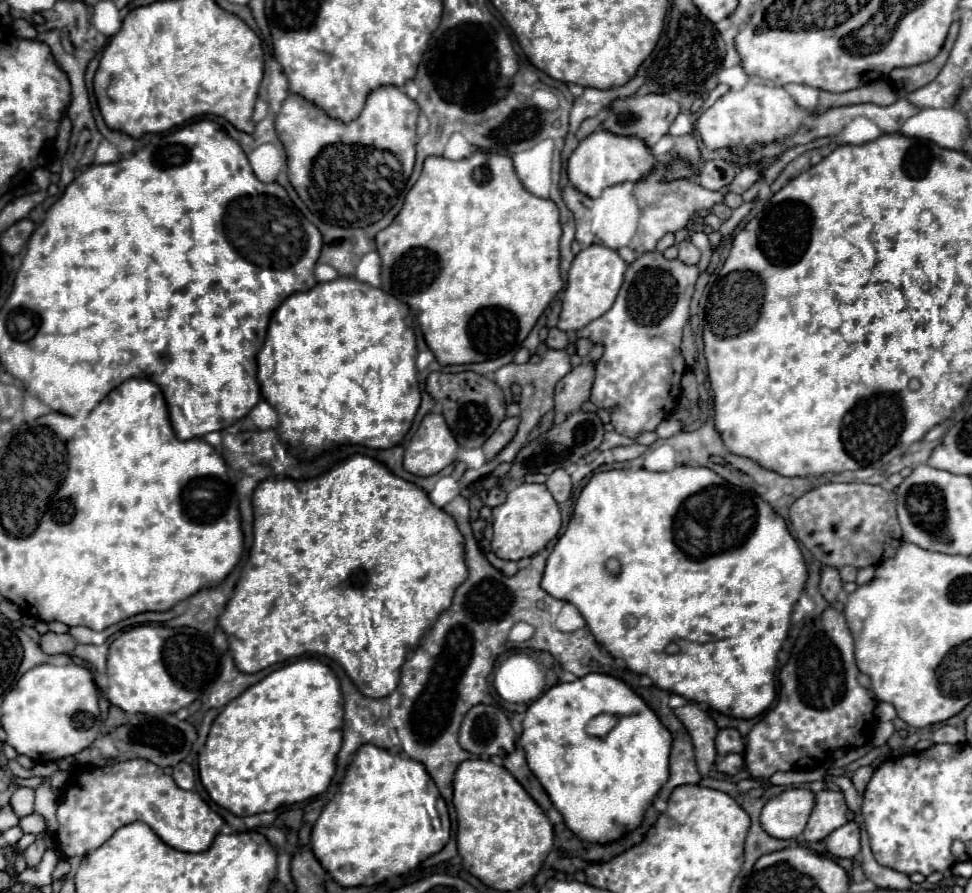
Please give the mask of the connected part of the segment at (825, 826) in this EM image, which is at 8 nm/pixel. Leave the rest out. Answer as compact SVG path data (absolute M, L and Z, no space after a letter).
M822 790L815 793L815 808L803 830L807 843L825 840L833 830L847 822L847 804L841 791Z

